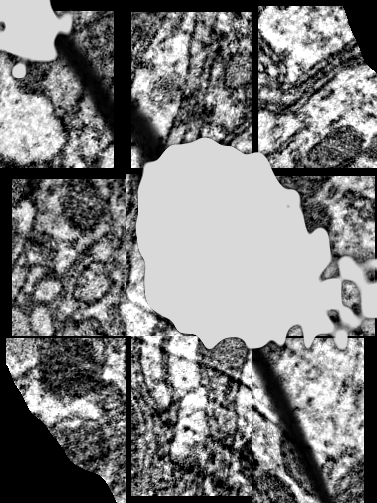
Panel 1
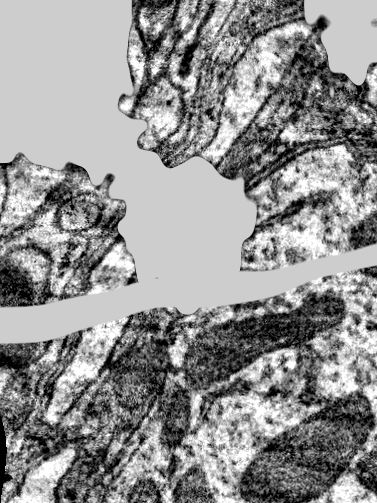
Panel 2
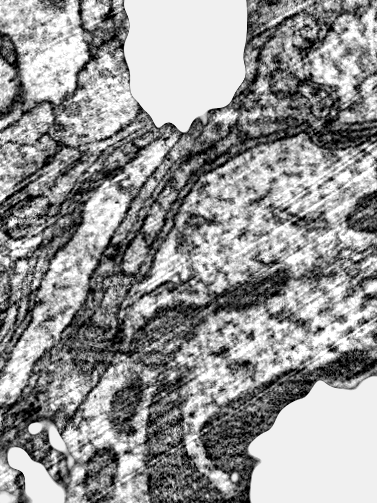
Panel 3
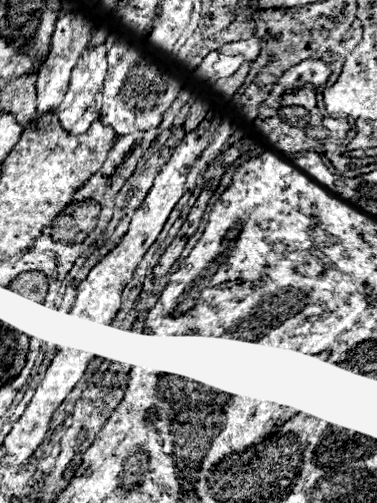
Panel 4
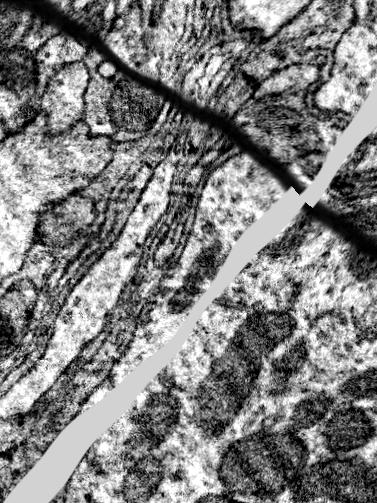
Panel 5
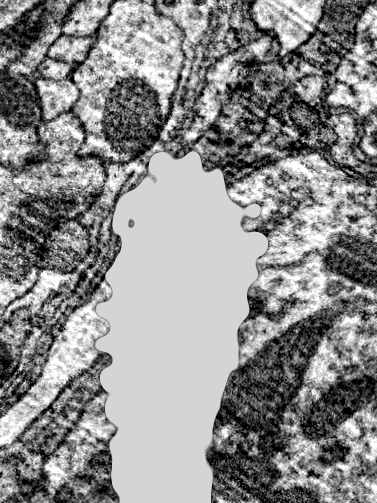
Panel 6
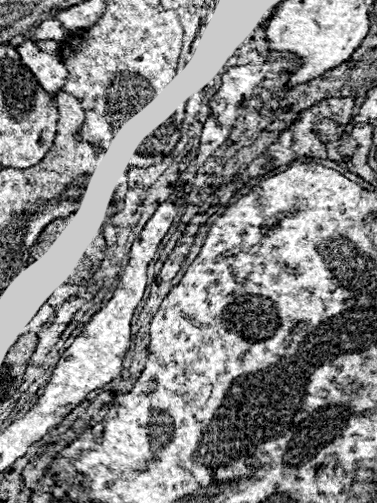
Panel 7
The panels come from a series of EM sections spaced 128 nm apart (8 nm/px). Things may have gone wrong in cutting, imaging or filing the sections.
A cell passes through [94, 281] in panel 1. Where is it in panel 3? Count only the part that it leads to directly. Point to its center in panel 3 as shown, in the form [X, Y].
[28, 219]

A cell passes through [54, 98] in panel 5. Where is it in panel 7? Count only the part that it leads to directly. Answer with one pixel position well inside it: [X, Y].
[50, 71]

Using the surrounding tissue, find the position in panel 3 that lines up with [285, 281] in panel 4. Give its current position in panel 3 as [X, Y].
[241, 295]

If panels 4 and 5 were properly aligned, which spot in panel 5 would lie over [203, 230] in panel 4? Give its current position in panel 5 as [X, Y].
[189, 235]

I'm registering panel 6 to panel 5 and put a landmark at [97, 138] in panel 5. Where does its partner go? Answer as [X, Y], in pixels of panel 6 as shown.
[86, 160]

